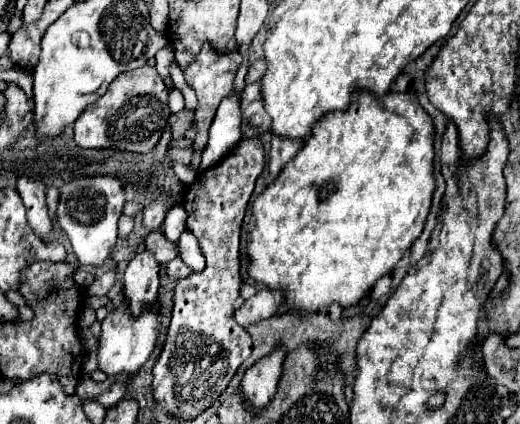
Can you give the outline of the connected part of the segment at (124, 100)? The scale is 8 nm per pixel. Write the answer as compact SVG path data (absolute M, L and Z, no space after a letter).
M143 66L121 72L103 98L99 98L79 120L75 120L75 142L81 148L115 148L137 154L151 152L171 116L167 106L167 88L155 68Z

